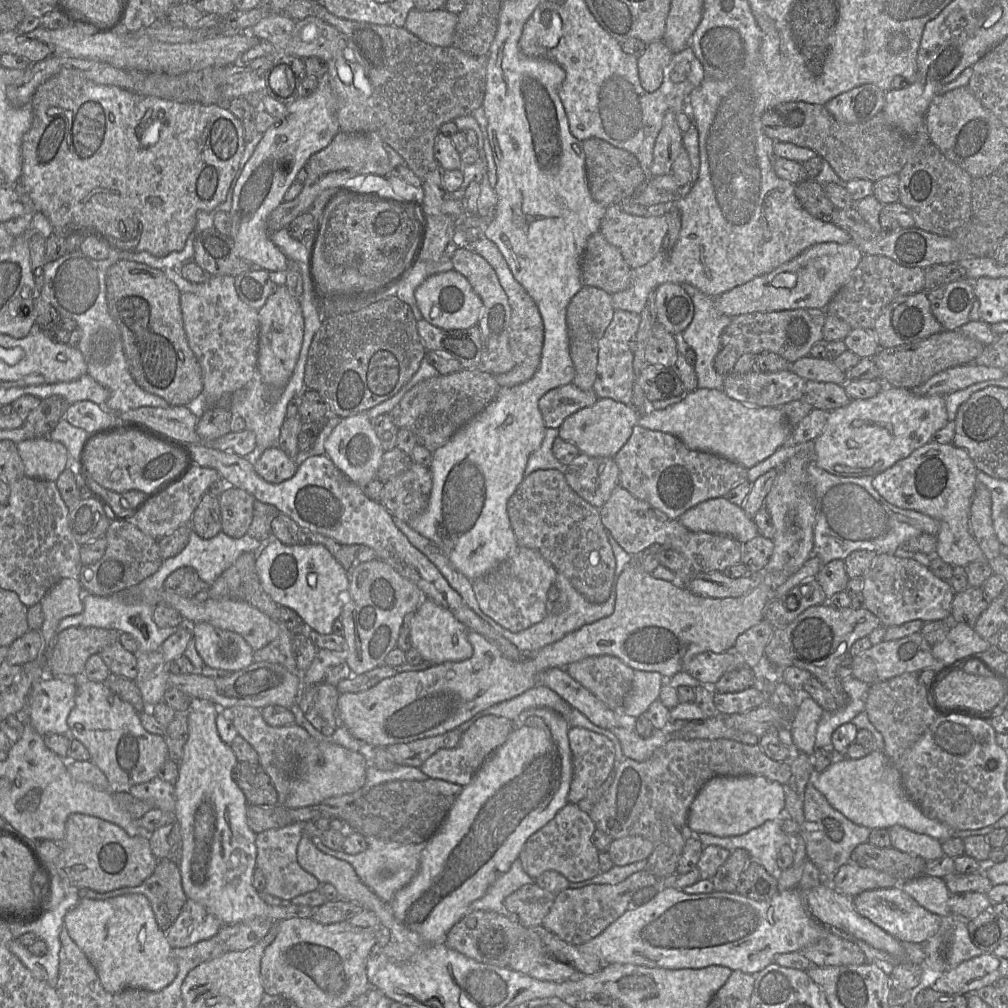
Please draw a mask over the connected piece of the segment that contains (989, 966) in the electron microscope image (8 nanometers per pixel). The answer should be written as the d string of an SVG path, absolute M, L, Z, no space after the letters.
M994 954L980 956L961 962L957 967L942 975L931 976L931 987L937 991L951 994L975 994L982 987L994 985L1001 978L1000 962Z

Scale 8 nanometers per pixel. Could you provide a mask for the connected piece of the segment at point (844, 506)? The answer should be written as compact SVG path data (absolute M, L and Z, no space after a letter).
M814 441L783 445L770 457L749 468L747 479L753 484L761 475L774 468L781 468L797 453L805 453L809 458L807 472L815 506L813 555L817 556L823 565L832 560L844 560L854 551L866 550L877 554L891 554L899 558L910 558L929 568L931 556L920 552L910 552L901 546L909 539L922 534L937 536L940 523L921 512L902 509L888 503L873 488L873 477L871 476L835 476L819 468L816 465Z

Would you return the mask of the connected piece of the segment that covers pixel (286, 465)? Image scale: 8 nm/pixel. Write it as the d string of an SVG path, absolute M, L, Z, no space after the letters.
M279 447L266 449L254 460L253 467L259 476L272 484L292 478L298 470L296 462Z

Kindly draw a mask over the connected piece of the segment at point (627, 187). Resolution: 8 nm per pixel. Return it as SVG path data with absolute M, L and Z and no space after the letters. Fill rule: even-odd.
M590 138L582 143L586 155L588 186L593 199L605 207L630 200L648 175L642 169L638 159L632 153L598 138Z

